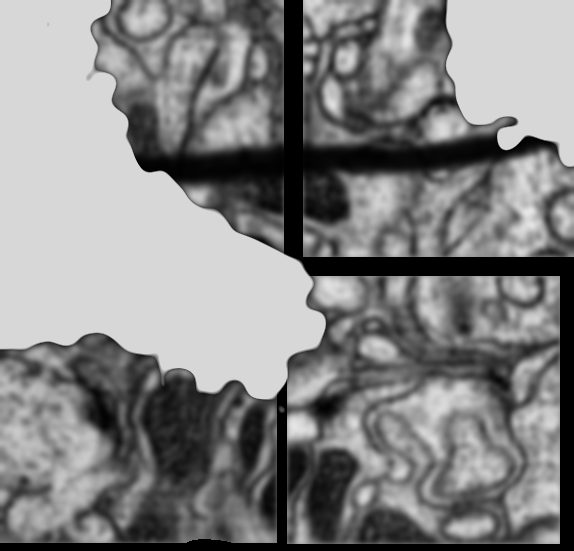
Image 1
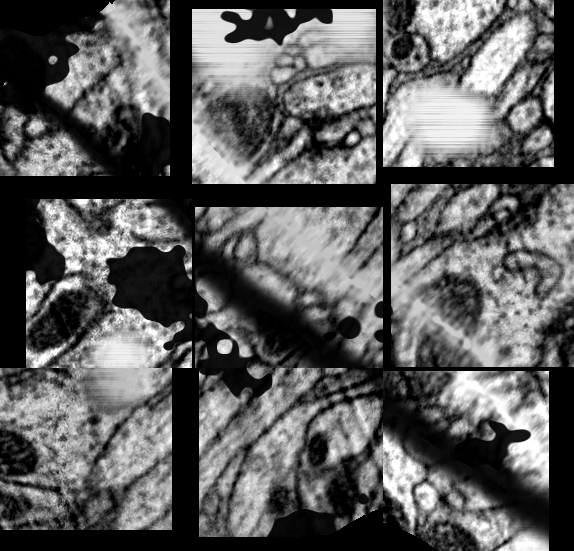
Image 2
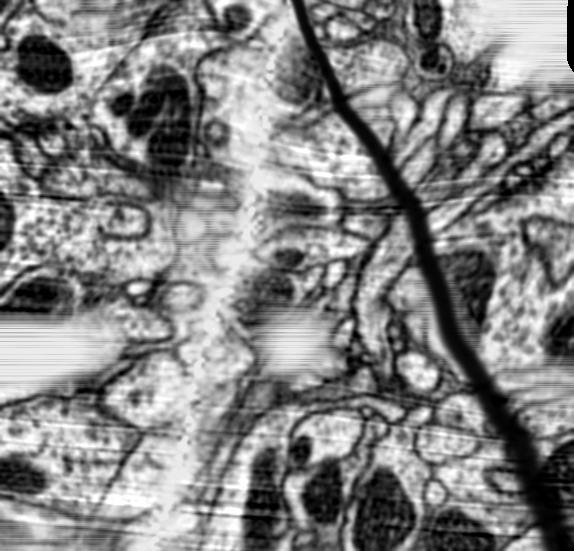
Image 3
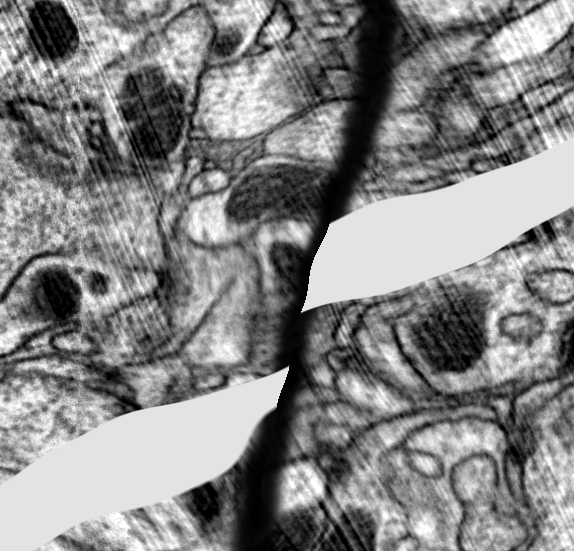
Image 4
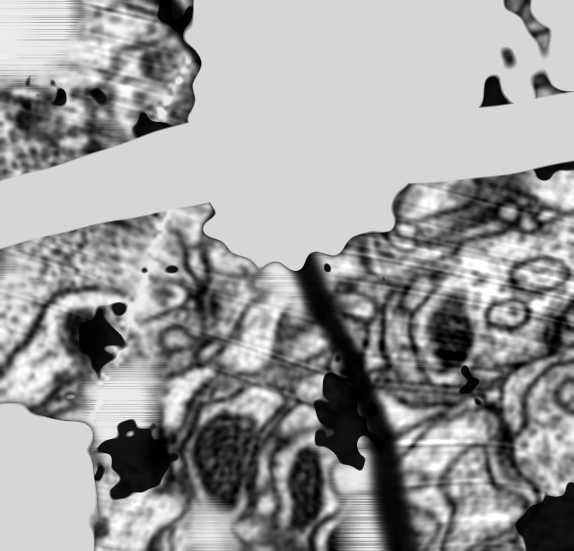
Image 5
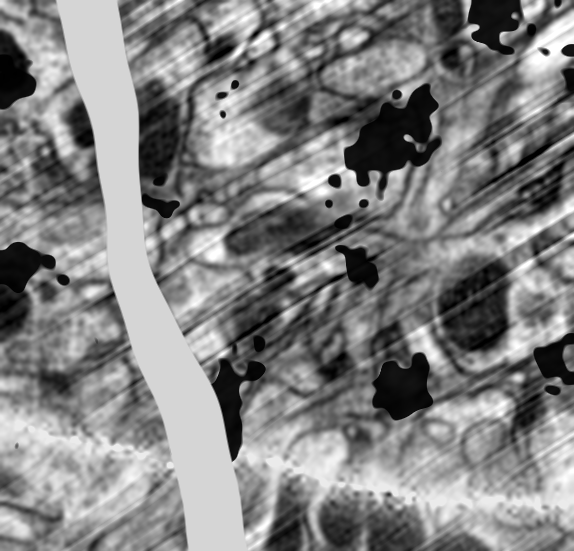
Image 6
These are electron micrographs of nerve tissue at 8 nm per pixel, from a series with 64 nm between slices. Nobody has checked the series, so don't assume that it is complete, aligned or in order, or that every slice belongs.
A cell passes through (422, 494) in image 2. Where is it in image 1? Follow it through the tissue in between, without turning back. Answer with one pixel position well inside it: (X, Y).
(364, 495)

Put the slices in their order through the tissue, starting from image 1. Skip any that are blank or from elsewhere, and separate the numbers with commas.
1, 5, 4, 6, 3, 2

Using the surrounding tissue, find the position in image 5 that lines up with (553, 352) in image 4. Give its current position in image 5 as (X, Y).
(537, 336)

